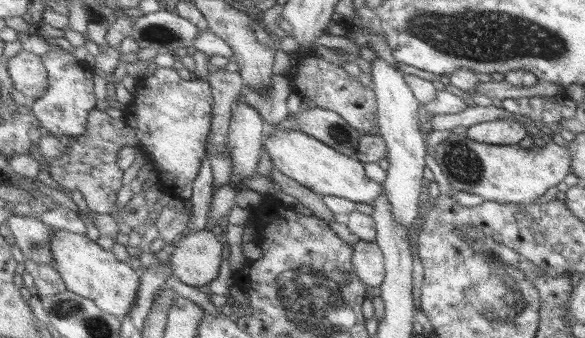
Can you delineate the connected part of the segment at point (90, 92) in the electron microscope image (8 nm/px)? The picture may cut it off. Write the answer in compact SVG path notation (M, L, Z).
M48 37L48 42L52 46L52 51L44 53L43 61L49 72L50 90L46 96L32 102L32 112L42 122L42 127L54 135L67 135L74 138L88 135L88 125L92 113L97 109L98 101L94 92L96 75L93 67L62 49L54 37Z

